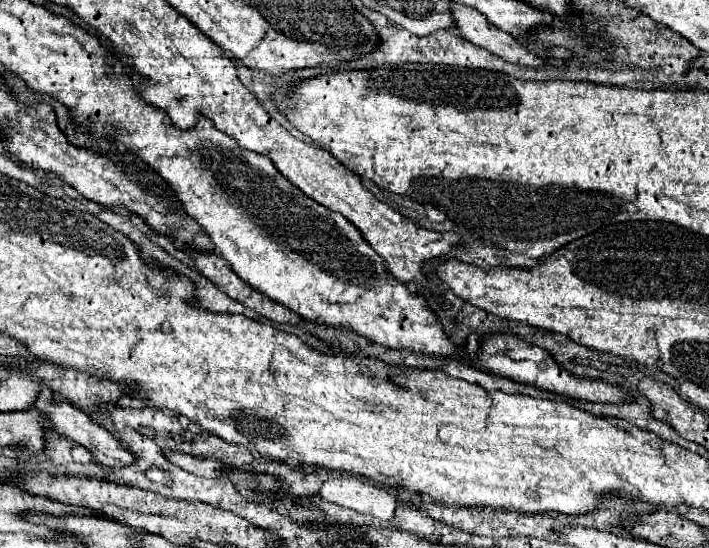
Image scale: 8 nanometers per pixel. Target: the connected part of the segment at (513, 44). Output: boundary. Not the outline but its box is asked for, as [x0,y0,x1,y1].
[452,3,546,67]

